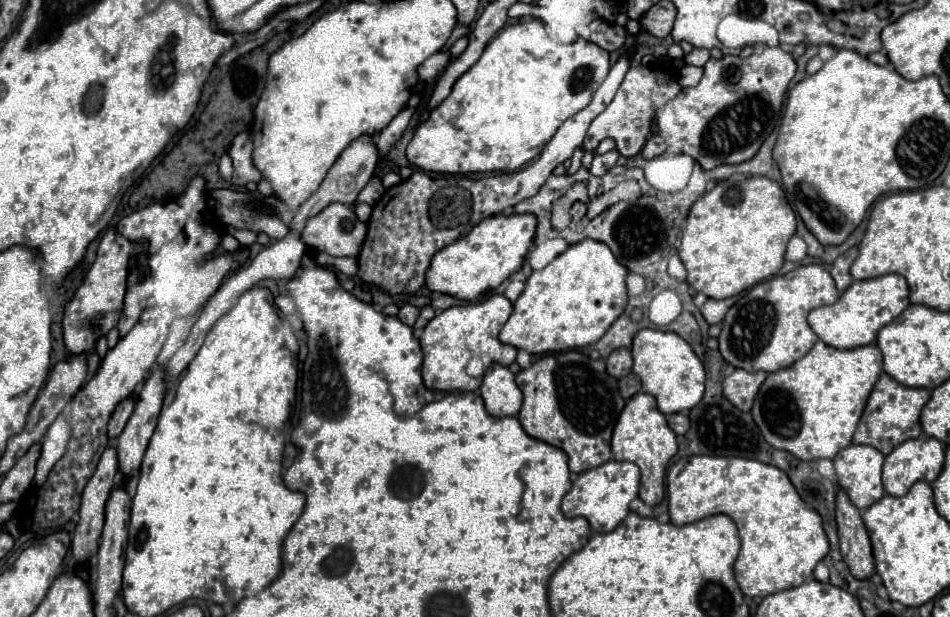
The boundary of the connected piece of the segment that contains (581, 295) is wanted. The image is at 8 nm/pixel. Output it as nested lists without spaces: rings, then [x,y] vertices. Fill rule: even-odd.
[[[582,240],[572,244],[566,252],[556,256],[544,270],[532,272],[526,280],[526,288],[520,298],[514,302],[514,312],[500,330],[500,342],[510,344],[528,354],[546,354],[546,352],[564,352],[572,348],[582,348],[598,342],[612,322],[624,312],[628,292],[626,292],[626,268],[616,262],[610,248],[598,240]]]

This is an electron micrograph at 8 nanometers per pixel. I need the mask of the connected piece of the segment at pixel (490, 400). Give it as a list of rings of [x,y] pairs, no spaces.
[[[492,364],[482,380],[480,396],[492,416],[516,416],[522,406],[522,392],[514,382],[514,374],[500,364]]]

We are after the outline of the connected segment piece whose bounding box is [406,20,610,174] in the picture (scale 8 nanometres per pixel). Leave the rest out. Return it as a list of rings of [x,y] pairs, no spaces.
[[[540,20],[504,26],[486,46],[480,60],[456,80],[450,96],[418,126],[406,148],[406,158],[424,172],[440,174],[518,170],[542,152],[544,144],[550,142],[564,120],[590,104],[594,96],[592,90],[596,92],[604,76],[608,76],[608,70],[610,54],[584,38],[578,38],[572,44],[554,42],[548,38]]]

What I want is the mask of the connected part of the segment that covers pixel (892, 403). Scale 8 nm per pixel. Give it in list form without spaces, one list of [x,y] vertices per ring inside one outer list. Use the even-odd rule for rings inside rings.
[[[882,374],[868,398],[864,414],[854,432],[854,444],[868,444],[868,446],[880,450],[884,456],[888,456],[888,452],[892,452],[904,440],[922,436],[920,412],[922,412],[924,404],[928,402],[928,398],[930,398],[930,390],[908,388],[908,386],[898,384],[892,376]]]

